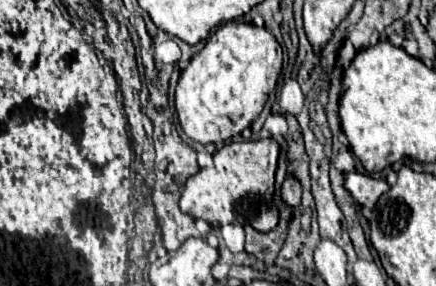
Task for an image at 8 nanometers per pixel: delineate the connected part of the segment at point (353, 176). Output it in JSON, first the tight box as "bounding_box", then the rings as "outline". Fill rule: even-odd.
{"bounding_box":[343,172,389,210],"outline":[[[347,172],[343,186],[353,196],[357,206],[363,206],[369,210],[377,204],[381,194],[385,194],[389,190],[389,184],[385,180],[371,178],[371,176],[365,176],[359,172]]]}

